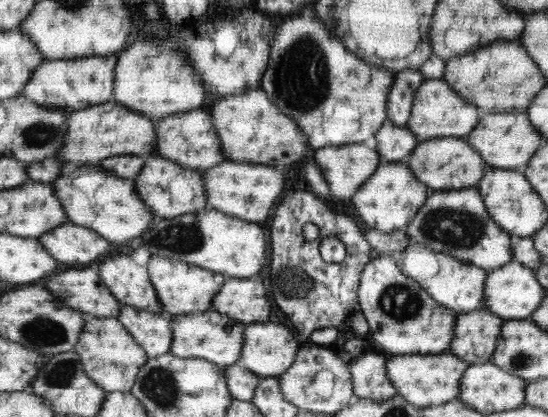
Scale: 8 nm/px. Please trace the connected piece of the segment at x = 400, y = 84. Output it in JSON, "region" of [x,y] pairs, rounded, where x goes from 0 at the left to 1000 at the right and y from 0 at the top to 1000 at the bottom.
{"region":[[[745,165],[726,175],[706,228],[706,285],[726,305],[739,302],[746,288],[759,213],[774,194],[766,165]]]}

